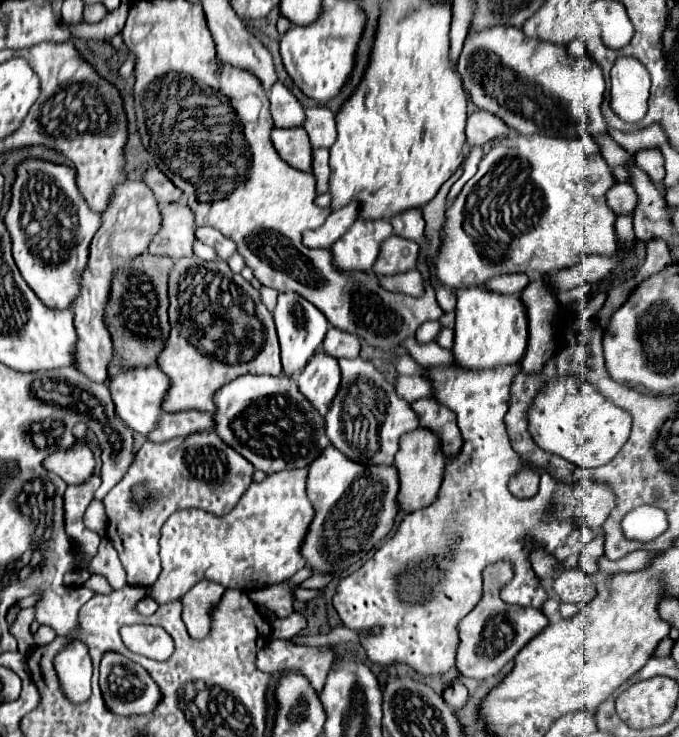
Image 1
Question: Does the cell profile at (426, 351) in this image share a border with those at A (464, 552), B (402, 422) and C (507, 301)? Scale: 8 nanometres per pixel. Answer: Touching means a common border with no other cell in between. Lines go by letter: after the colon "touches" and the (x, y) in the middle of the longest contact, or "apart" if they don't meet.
A: touches (439, 364)
B: apart
C: touches (452, 355)

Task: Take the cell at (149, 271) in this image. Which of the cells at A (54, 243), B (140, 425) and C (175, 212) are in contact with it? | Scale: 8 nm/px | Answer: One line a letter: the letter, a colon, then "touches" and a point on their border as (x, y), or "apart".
A: apart
B: touches (132, 367)
C: touches (160, 255)

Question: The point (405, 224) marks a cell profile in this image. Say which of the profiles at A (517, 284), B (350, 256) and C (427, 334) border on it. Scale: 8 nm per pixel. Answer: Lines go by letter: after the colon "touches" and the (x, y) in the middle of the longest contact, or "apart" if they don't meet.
A: apart
B: touches (392, 226)
C: apart

